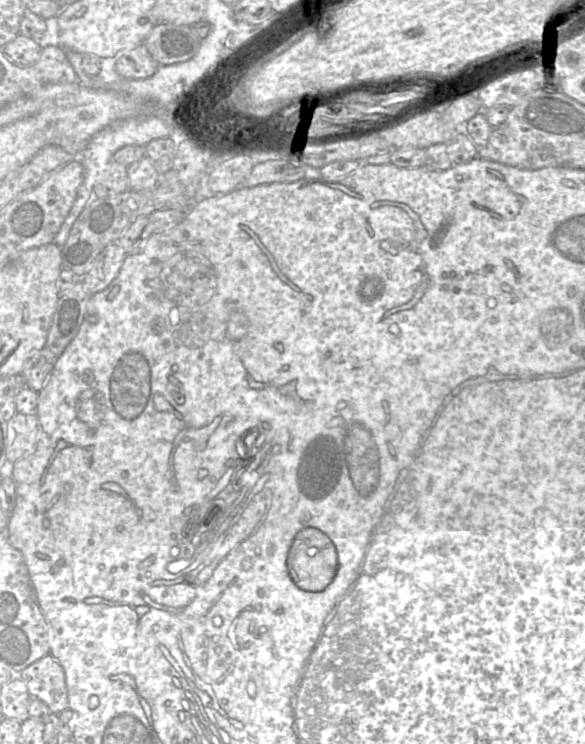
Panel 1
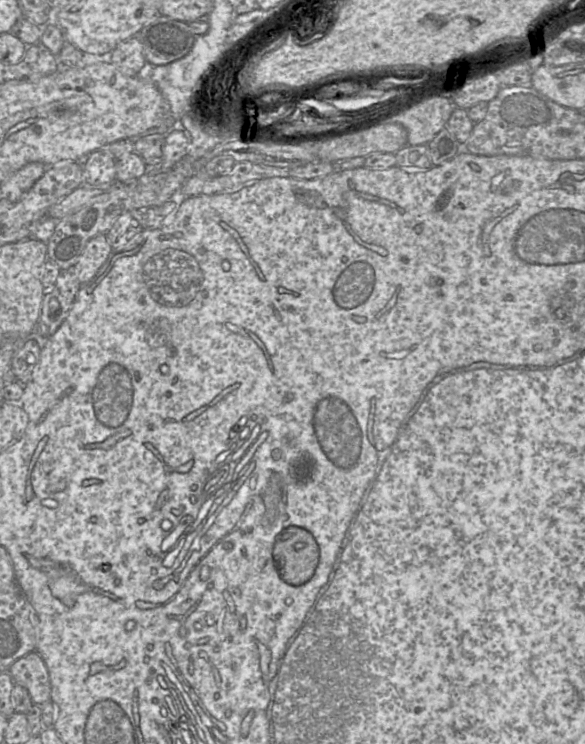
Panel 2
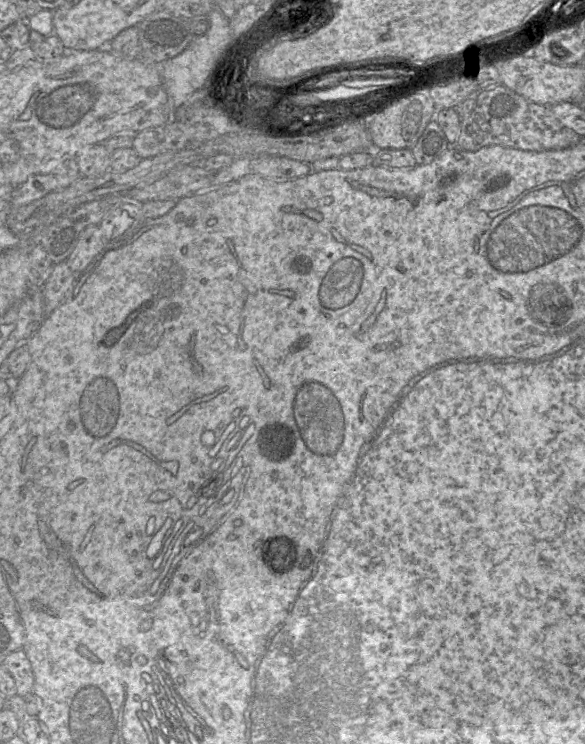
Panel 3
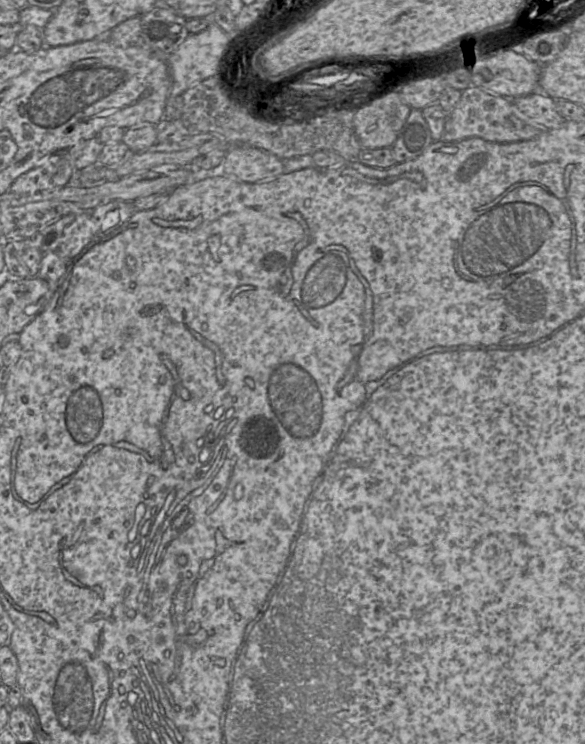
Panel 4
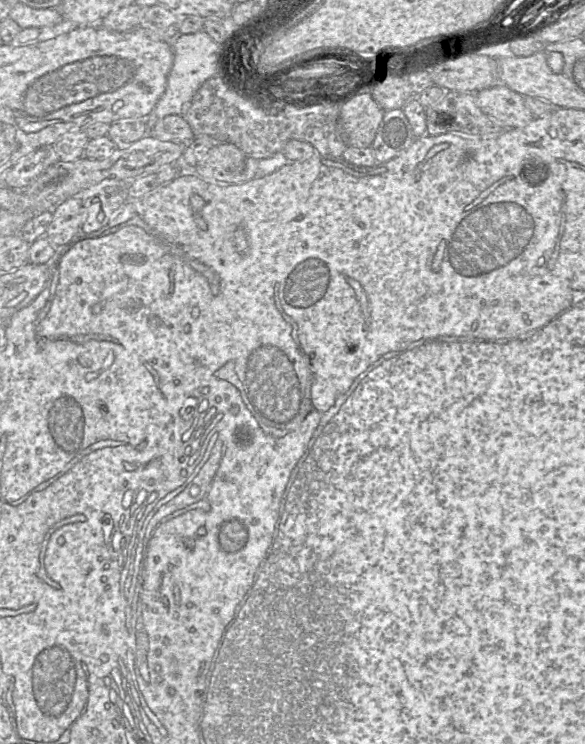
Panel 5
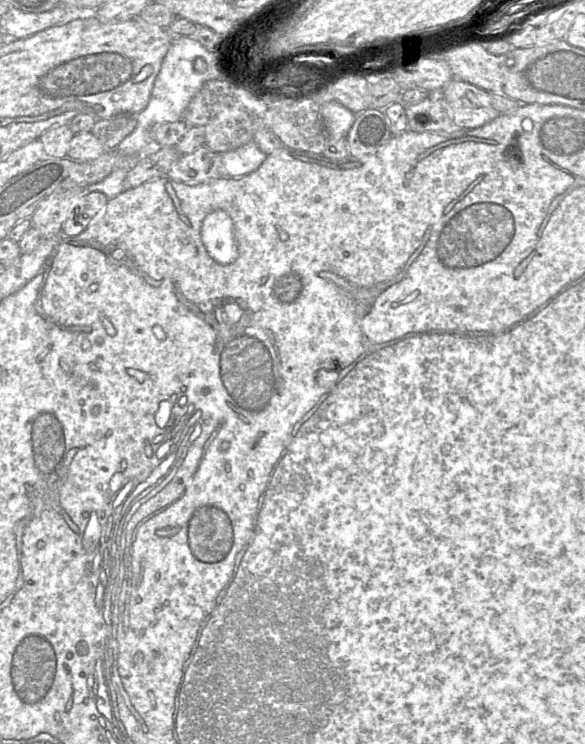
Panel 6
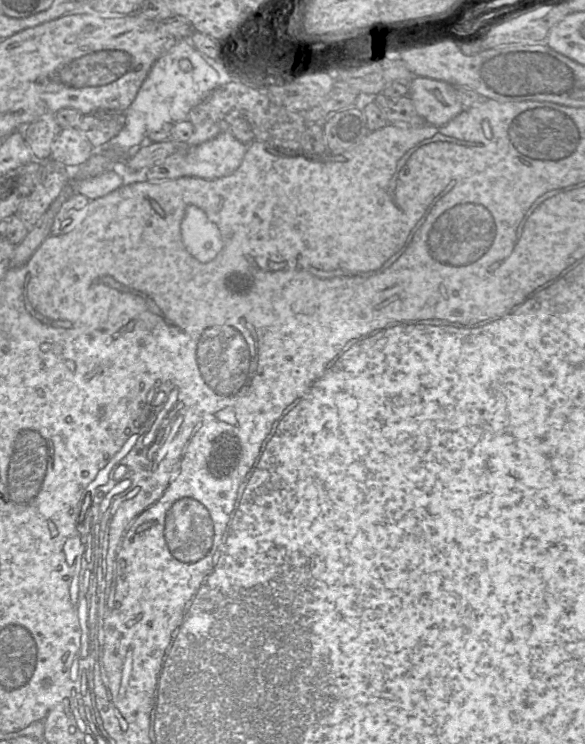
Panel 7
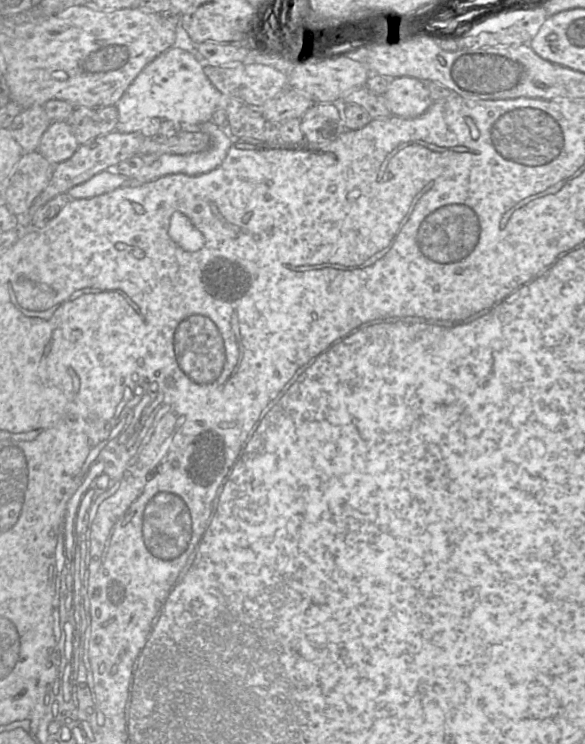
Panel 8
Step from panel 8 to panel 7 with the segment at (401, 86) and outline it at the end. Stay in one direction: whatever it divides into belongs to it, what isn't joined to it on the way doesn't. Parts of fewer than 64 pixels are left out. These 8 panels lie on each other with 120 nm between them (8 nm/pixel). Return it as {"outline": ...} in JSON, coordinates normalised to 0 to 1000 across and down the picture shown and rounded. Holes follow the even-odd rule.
{"outline":[[[730,103],[701,112],[701,126],[713,152],[726,165],[757,169],[793,147],[774,114]]]}

